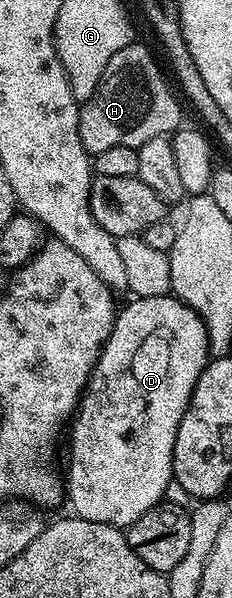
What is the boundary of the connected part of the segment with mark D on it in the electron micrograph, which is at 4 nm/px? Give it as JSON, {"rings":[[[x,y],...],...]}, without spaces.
{"rings":[[[169,293],[160,296],[142,296],[133,298],[133,303],[128,303],[119,308],[116,316],[116,324],[112,327],[110,337],[102,349],[102,353],[96,362],[96,368],[92,371],[92,378],[84,389],[79,407],[70,423],[70,435],[72,440],[68,443],[68,475],[66,471],[66,499],[74,510],[75,518],[86,521],[98,521],[109,523],[112,527],[127,529],[142,513],[149,511],[155,503],[161,502],[168,491],[168,486],[173,486],[172,458],[174,457],[174,441],[178,437],[178,425],[184,416],[184,410],[188,408],[190,397],[194,393],[194,385],[198,385],[198,377],[203,373],[210,362],[210,348],[208,345],[208,330],[200,320],[200,315],[194,309],[190,309],[175,295]]]}

